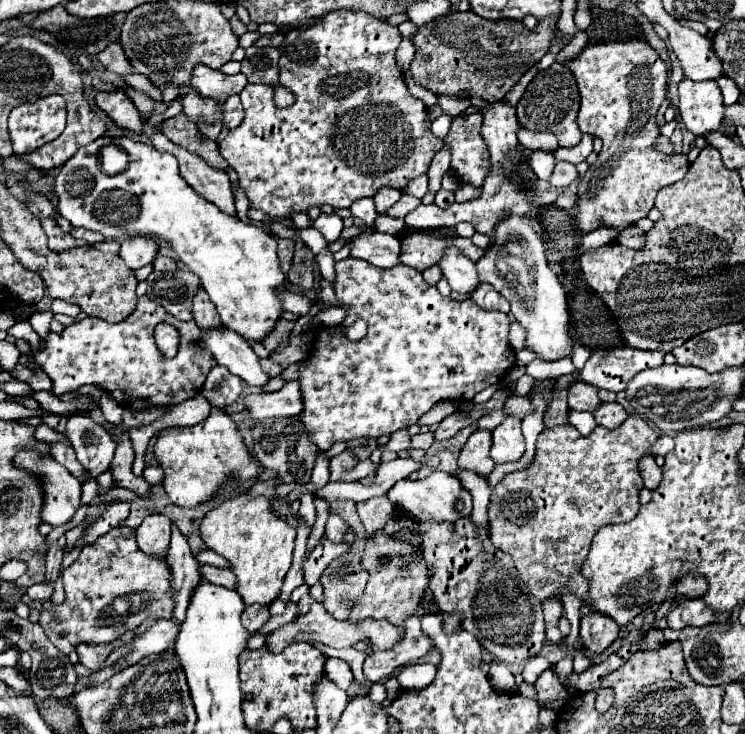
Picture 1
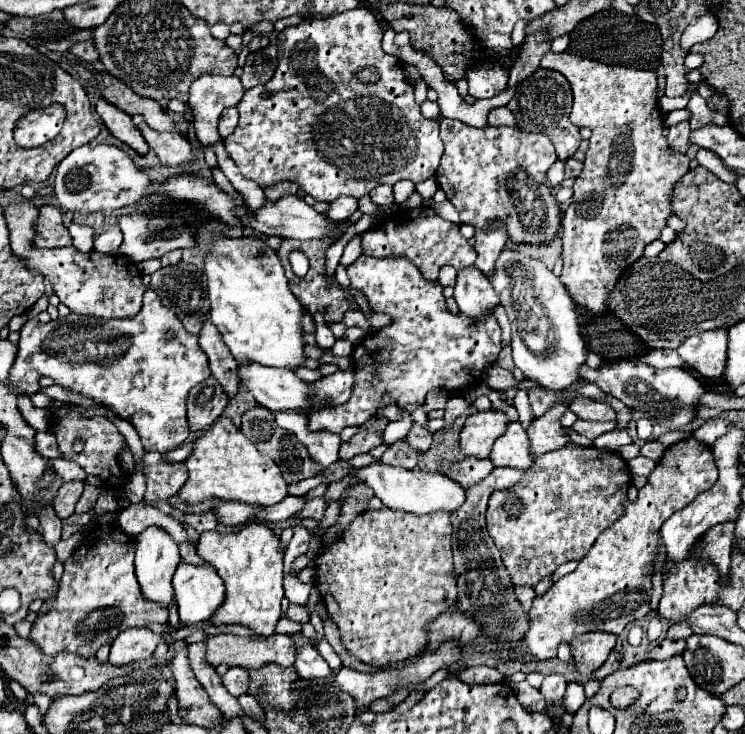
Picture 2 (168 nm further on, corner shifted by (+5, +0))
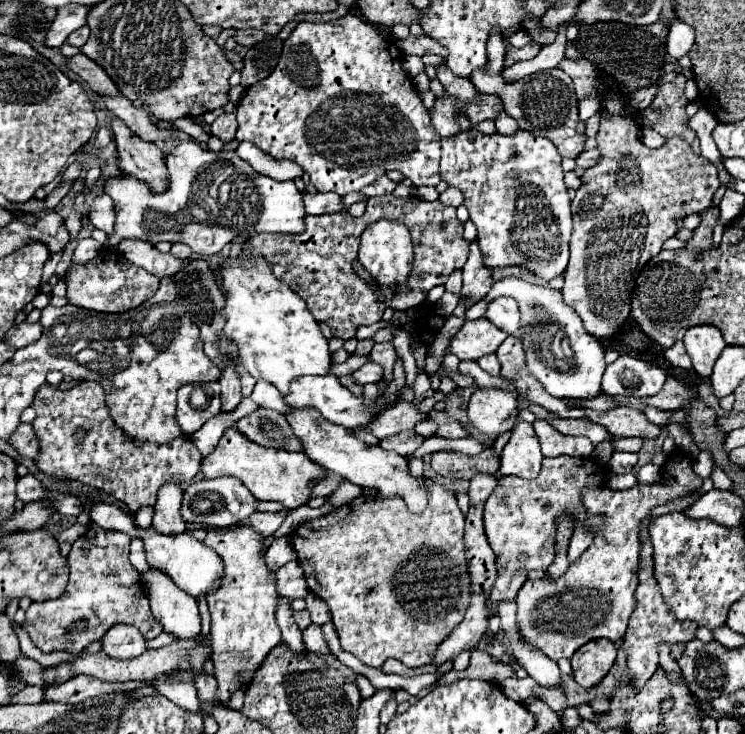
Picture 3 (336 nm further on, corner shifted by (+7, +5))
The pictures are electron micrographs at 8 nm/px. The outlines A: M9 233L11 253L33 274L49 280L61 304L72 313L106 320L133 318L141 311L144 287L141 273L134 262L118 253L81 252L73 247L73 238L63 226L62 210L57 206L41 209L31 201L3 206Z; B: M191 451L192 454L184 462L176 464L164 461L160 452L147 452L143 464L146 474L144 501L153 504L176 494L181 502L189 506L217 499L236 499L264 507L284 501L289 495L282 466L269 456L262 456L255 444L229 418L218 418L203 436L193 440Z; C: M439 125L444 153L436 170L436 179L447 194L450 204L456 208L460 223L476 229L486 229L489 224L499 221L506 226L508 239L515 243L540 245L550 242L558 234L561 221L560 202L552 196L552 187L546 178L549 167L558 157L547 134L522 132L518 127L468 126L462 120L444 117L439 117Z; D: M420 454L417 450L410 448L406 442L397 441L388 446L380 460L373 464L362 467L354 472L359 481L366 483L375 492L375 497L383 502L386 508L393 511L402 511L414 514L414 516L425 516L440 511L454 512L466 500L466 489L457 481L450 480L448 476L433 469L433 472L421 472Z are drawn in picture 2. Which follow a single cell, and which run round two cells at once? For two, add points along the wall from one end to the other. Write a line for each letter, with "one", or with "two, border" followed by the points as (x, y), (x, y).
A: two, border (41, 209), (34, 223), (34, 244), (40, 248), (71, 245)
B: two, border (182, 462), (187, 477), (176, 492), (177, 494)
C: one
D: two, border (378, 460), (384, 464), (405, 468), (419, 467)

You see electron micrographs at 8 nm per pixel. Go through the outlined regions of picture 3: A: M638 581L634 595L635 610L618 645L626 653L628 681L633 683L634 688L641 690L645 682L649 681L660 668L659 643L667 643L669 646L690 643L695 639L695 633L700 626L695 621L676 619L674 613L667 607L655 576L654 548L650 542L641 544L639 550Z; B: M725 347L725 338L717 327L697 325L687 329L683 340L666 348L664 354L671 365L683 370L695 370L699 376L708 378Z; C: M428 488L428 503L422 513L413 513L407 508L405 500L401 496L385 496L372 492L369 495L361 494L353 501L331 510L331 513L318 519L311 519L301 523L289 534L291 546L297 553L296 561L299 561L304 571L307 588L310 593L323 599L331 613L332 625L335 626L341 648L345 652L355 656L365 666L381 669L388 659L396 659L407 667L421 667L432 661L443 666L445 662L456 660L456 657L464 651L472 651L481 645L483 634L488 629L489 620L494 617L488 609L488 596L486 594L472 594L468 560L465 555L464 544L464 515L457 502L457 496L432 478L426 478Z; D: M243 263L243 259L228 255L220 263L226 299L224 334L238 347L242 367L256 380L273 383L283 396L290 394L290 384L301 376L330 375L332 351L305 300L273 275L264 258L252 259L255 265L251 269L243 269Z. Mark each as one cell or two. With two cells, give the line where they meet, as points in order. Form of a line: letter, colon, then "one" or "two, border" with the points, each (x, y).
A: one
B: two, border (683, 340), (685, 350), (694, 369)
C: two, border (472, 594), (463, 618), (437, 646), (432, 660)
D: one

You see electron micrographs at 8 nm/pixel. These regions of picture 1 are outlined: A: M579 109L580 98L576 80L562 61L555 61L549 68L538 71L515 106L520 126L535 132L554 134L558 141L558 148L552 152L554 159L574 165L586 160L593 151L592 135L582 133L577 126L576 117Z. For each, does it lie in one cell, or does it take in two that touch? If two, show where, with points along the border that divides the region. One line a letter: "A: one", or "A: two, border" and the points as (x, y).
A: two, border (583, 133), (579, 142), (575, 145), (571, 147), (558, 147)

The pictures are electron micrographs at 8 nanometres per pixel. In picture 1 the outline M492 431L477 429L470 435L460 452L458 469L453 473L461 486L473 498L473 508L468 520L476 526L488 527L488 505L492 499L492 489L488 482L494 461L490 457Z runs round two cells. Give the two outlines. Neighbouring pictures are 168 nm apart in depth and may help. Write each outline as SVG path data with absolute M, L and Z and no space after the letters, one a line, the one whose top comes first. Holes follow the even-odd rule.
M477 429L470 435L460 452L457 464L459 468L475 470L476 473L489 476L494 468L494 461L490 457L492 446L492 431Z
M459 468L453 473L460 481L461 486L468 490L473 498L473 508L468 520L476 526L488 527L488 505L492 499L492 489L488 477L478 474L475 470Z

